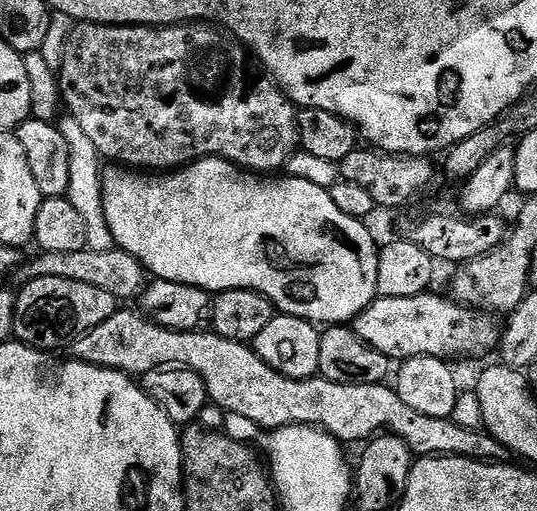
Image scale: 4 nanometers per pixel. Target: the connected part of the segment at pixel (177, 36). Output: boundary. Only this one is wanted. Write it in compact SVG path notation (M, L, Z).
M194 21L188 25L174 25L171 27L118 27L115 23L82 23L78 22L71 31L71 40L73 39L73 48L69 51L69 64L65 67L65 79L69 82L69 105L73 109L72 117L76 124L80 125L87 133L88 137L91 137L91 141L95 143L95 147L98 150L99 155L109 161L114 159L117 165L124 165L129 169L180 169L188 167L191 163L196 163L198 159L232 159L234 163L239 167L246 168L254 173L277 173L277 171L286 166L289 162L289 158L295 154L302 146L301 144L301 129L298 123L299 108L288 95L285 94L285 90L281 88L281 84L268 74L264 67L260 66L258 60L254 58L248 47L244 43L240 42L235 35L230 35L228 31L222 29L217 25L210 25L205 21Z

